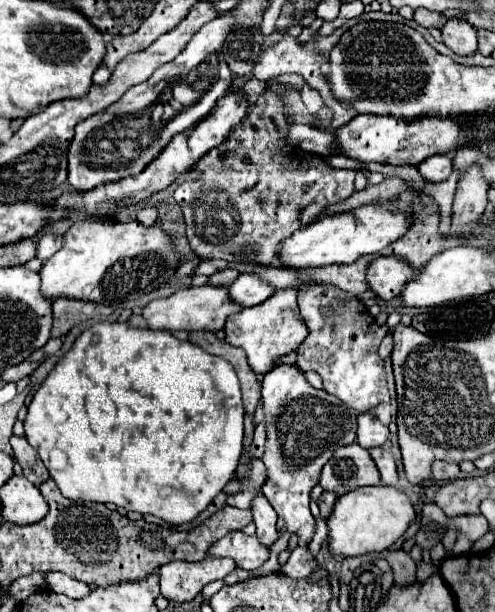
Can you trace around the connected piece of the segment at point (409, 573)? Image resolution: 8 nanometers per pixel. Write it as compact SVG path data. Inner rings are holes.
M385 550L381 556L389 562L393 576L395 576L395 584L405 586L405 584L411 584L415 580L415 568L417 566L415 566L413 558L409 556L409 552L405 552L405 550Z

